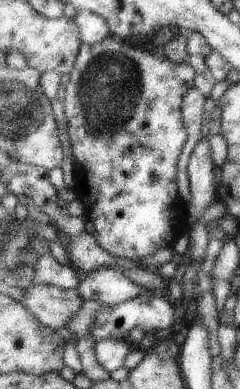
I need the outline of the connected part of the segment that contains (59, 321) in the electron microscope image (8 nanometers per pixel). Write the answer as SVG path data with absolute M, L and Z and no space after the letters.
M36 286L29 288L18 301L22 302L44 327L60 332L68 329L69 323L81 308L83 299L77 289Z

